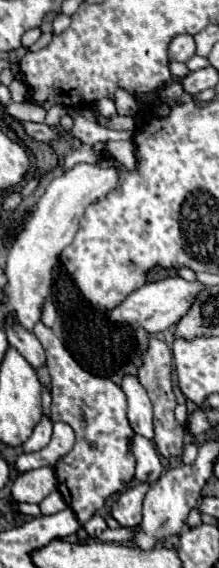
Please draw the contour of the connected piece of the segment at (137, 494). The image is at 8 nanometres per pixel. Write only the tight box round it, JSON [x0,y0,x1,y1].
[111,484,149,526]

